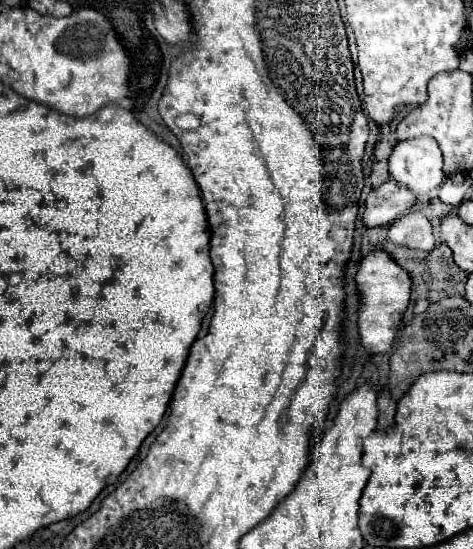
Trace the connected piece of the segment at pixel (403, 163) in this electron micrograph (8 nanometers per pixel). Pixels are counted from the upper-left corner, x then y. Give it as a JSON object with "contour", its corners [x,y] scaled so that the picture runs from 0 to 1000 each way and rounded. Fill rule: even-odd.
{"contour":[[[875,250],[841,257],[820,290],[825,326],[875,355],[913,352],[939,326],[934,279],[913,250]]]}

